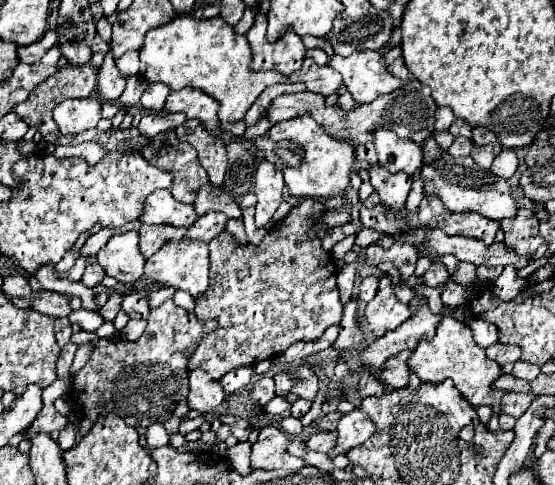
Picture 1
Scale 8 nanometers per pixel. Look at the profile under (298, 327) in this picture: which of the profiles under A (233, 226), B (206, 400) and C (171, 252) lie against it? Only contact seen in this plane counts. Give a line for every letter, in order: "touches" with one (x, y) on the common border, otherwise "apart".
A: touches (234, 239)
B: touches (206, 372)
C: touches (208, 271)

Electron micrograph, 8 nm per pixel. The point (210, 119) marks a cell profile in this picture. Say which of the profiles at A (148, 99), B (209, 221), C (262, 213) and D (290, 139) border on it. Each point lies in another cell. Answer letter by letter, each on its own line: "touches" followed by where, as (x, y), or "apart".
A: touches (166, 99)
B: apart
C: apart
D: apart

